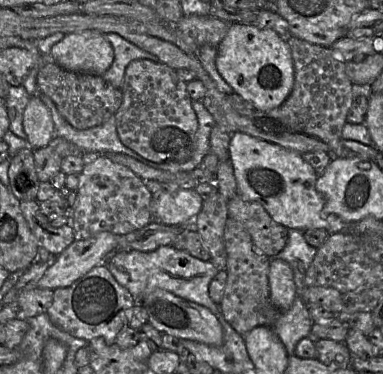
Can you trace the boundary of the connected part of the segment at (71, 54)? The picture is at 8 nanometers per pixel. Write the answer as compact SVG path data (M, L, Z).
M82 30L66 34L52 47L50 56L57 64L69 71L102 76L114 61L114 50L102 32Z

